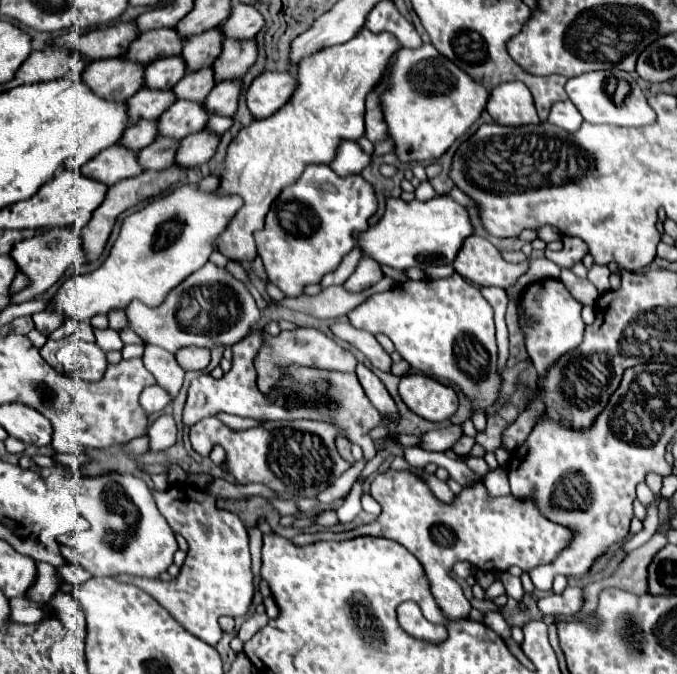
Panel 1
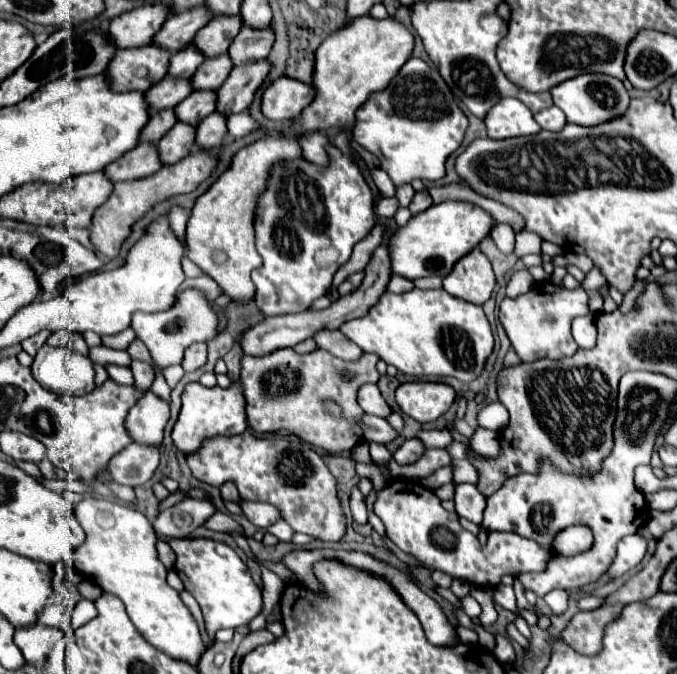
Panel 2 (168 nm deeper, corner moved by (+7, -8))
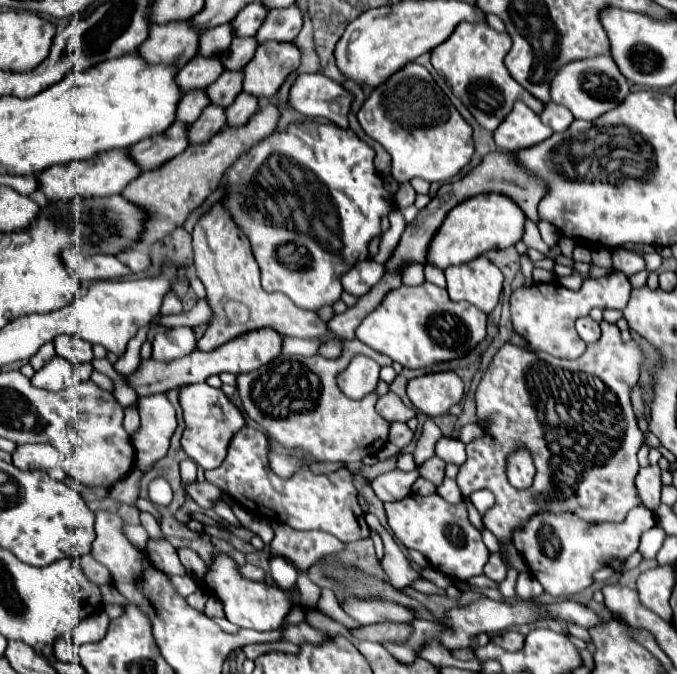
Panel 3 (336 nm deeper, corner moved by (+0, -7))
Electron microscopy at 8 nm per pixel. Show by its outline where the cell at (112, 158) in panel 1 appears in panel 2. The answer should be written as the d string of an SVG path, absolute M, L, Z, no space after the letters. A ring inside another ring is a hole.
M140 143L136 149L128 151L124 157L112 161L108 165L106 175L110 177L112 183L116 181L128 181L128 179L142 179L152 173L156 173L162 167L160 155L158 155L158 145L156 143Z

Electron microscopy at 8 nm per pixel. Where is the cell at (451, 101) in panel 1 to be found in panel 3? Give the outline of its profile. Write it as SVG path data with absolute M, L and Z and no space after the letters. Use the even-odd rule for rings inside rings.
M417 62L407 64L387 84L375 88L361 106L357 120L365 134L391 154L391 174L399 182L409 182L415 176L427 182L445 182L467 166L473 156L473 128L435 84L429 70Z

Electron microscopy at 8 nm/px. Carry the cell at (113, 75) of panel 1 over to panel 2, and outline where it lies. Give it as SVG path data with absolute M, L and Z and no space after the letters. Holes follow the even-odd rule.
M148 43L144 47L130 47L116 53L106 73L112 79L112 89L118 91L148 91L156 81L168 73L172 51ZM146 67L146 77L136 77L136 69Z

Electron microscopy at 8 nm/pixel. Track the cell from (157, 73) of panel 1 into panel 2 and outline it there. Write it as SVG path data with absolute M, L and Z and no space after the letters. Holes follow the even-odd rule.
M188 45L182 51L174 53L174 57L170 59L170 69L168 75L172 77L192 77L196 73L196 69L204 63L204 53L200 53L200 49L196 49L196 45Z

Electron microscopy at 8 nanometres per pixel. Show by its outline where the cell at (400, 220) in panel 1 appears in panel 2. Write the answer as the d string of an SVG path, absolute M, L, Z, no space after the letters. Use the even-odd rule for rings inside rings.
M444 201L428 207L420 215L412 217L406 227L400 227L390 239L390 257L392 257L392 273L398 273L406 279L418 277L446 277L454 263L468 255L478 243L490 235L496 221L488 211L474 203L466 201Z

